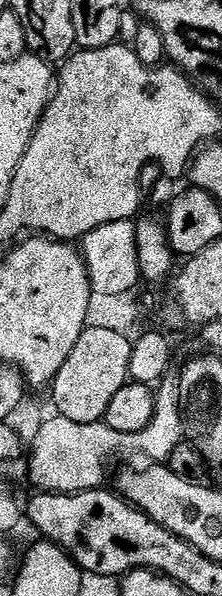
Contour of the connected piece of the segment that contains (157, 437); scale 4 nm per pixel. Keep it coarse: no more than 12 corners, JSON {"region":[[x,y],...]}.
{"region":[[176,384],[155,389],[138,433],[52,415],[37,429],[29,477],[46,493],[106,484],[120,449],[168,462],[183,444]]}

